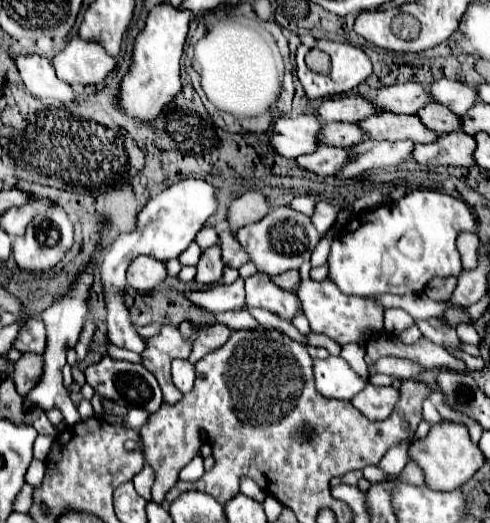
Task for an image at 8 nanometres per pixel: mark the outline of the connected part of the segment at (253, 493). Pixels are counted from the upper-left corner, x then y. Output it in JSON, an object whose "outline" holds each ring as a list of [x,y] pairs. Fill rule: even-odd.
{"outline":[[[242,478],[240,492],[246,494],[246,496],[250,496],[250,498],[254,498],[256,502],[262,502],[266,498],[266,492],[254,480],[250,480],[250,478]]]}

